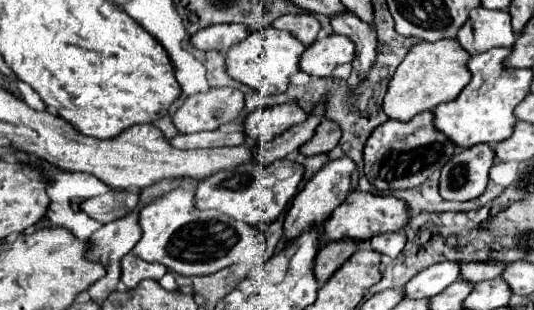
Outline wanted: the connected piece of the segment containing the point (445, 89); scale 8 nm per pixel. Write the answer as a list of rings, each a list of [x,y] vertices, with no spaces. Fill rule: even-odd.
[[[440,39],[436,43],[420,41],[410,49],[410,53],[398,65],[394,77],[390,79],[388,91],[382,101],[384,113],[396,121],[410,121],[418,113],[432,111],[436,105],[456,99],[456,95],[470,81],[470,71],[466,67],[468,59],[468,53],[456,39]]]

